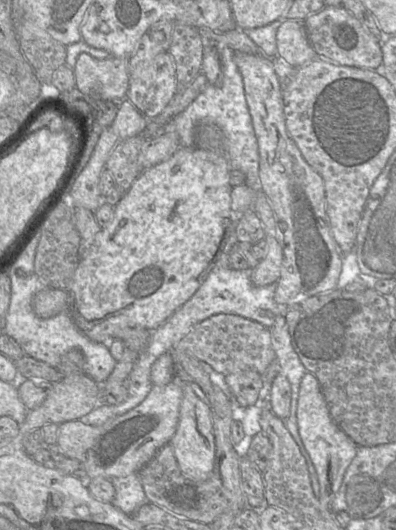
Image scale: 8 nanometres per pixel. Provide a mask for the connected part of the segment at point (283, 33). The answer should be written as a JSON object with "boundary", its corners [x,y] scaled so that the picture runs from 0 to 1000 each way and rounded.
{"boundary":[[[720,36],[697,62],[699,106],[740,126],[801,108],[778,72],[770,38]]]}

